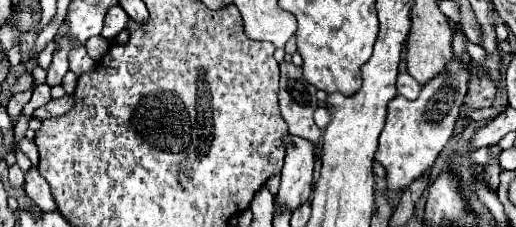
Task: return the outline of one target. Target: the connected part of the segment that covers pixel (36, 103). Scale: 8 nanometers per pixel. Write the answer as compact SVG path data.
M44 83L44 85L36 85L34 87L34 93L32 93L32 99L24 105L24 117L32 117L32 113L38 109L38 107L42 107L42 105L46 105L48 101L50 101L52 97L50 97L50 87Z

